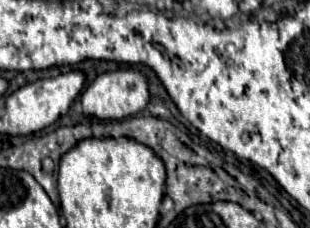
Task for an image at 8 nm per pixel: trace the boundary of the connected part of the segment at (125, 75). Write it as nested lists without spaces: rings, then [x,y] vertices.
[[[117,69],[107,71],[99,75],[81,95],[81,107],[85,117],[95,119],[123,119],[133,113],[139,113],[149,103],[149,91],[147,91],[147,77],[133,69]]]

